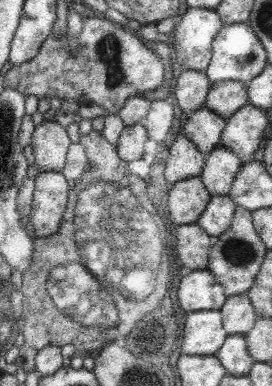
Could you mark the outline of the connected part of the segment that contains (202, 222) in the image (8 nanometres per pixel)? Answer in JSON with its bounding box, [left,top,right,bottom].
[196,195,236,239]

